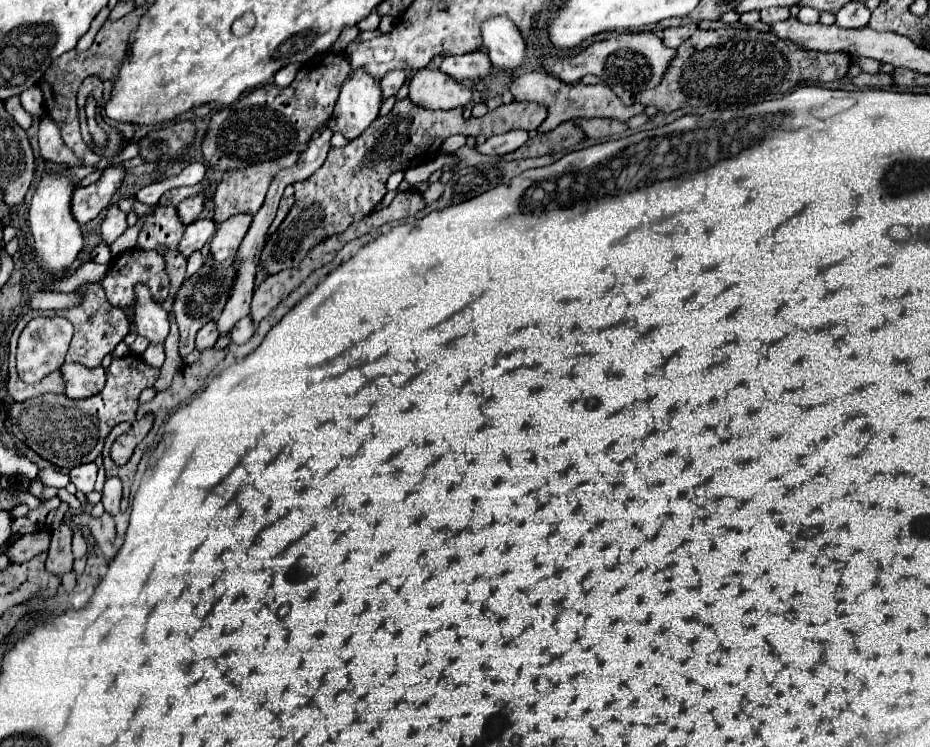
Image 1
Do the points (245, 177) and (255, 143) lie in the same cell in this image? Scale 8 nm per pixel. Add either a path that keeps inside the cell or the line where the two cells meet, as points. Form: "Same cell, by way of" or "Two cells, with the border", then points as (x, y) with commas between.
Two cells, with the border (224, 174), (239, 170), (244, 165), (278, 159), (292, 152)

